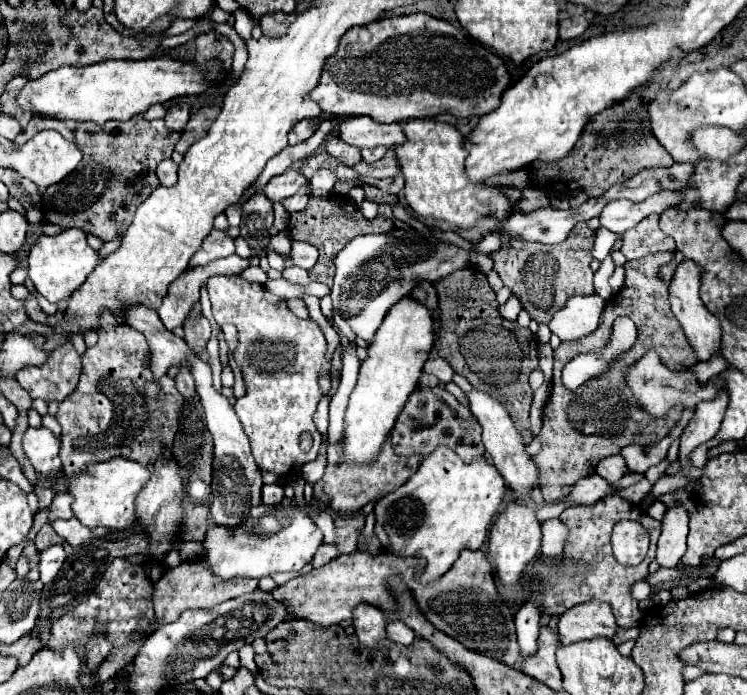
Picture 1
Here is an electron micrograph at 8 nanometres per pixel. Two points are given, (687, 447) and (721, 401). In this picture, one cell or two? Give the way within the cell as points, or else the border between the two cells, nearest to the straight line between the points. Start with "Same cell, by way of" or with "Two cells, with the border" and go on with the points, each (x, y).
Same cell, by way of (699, 425)

